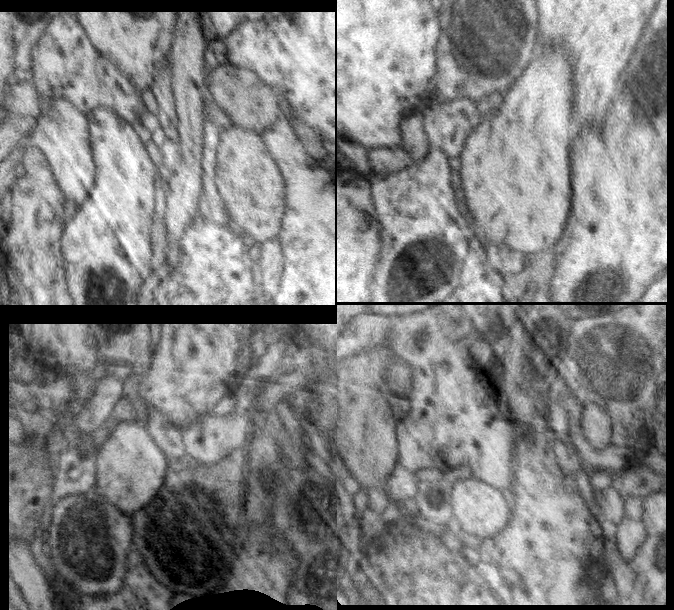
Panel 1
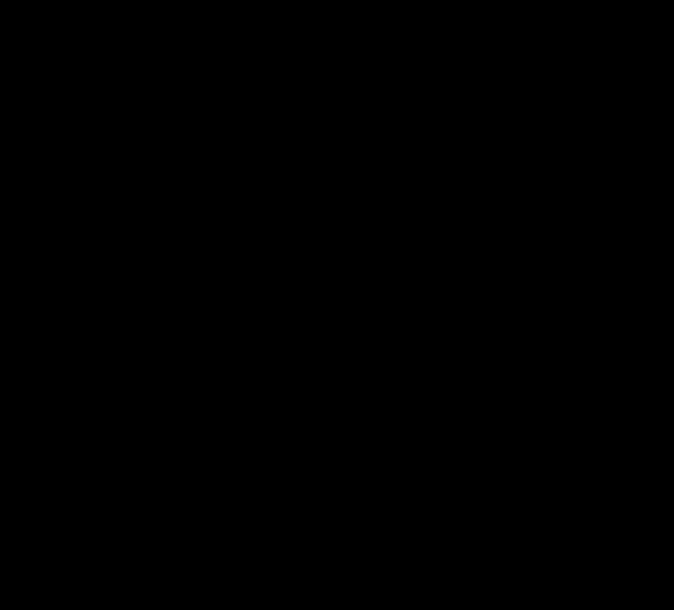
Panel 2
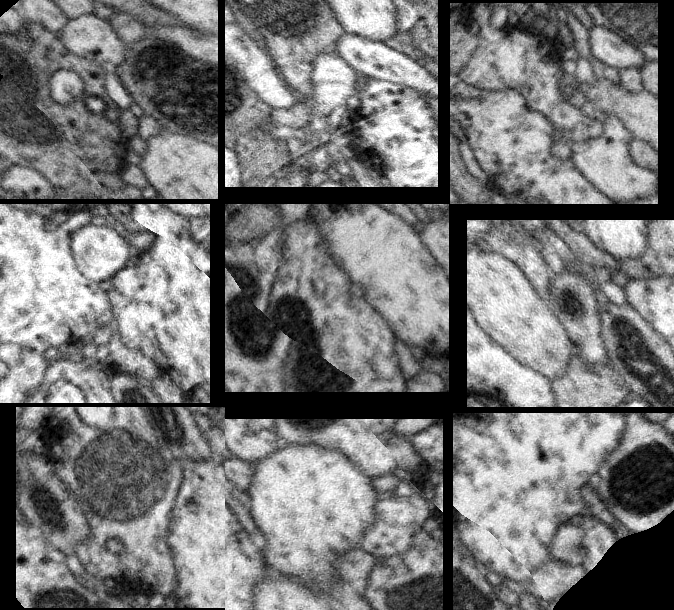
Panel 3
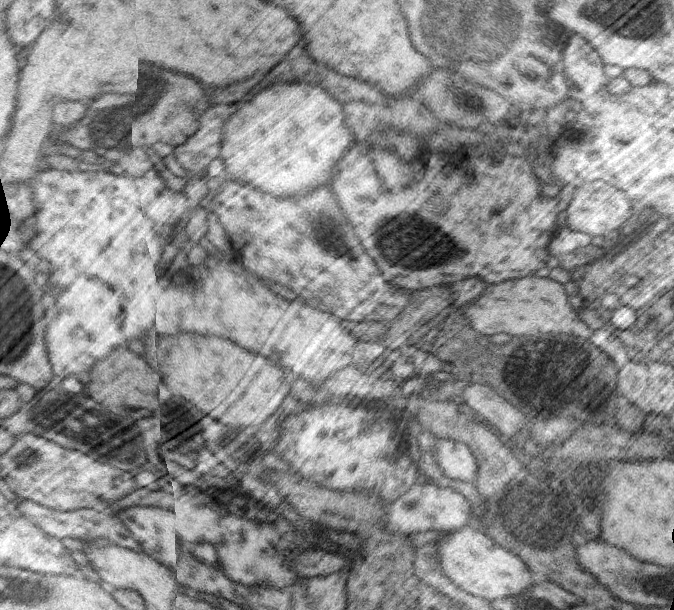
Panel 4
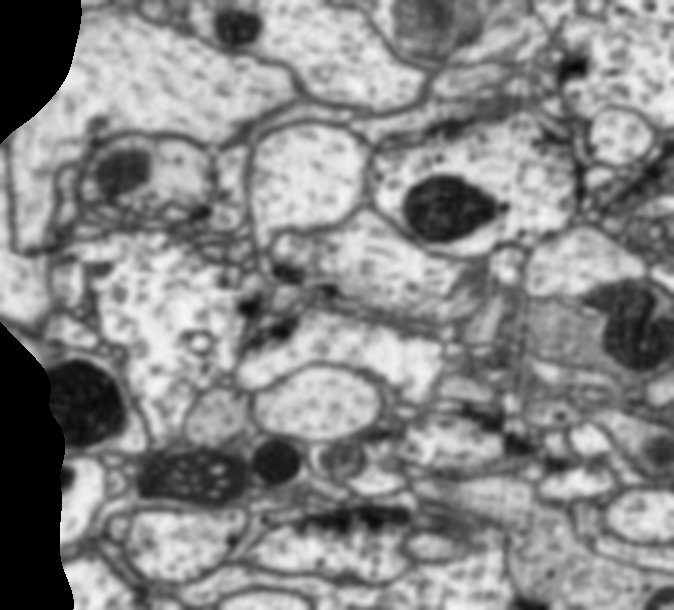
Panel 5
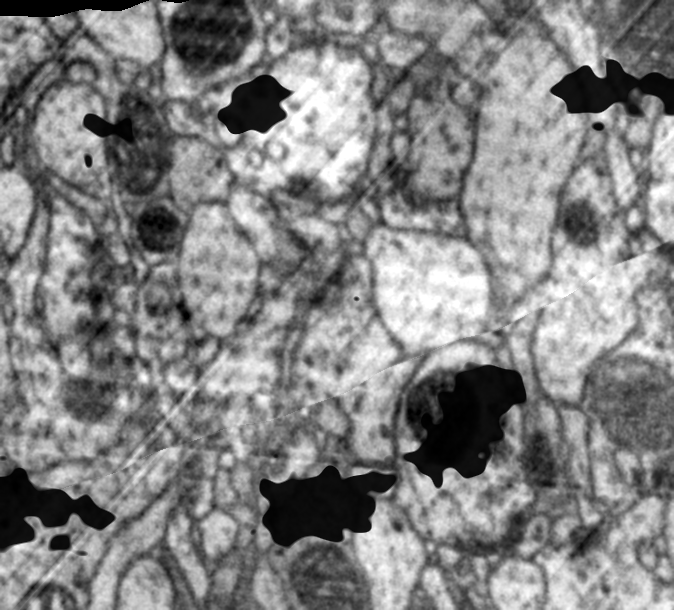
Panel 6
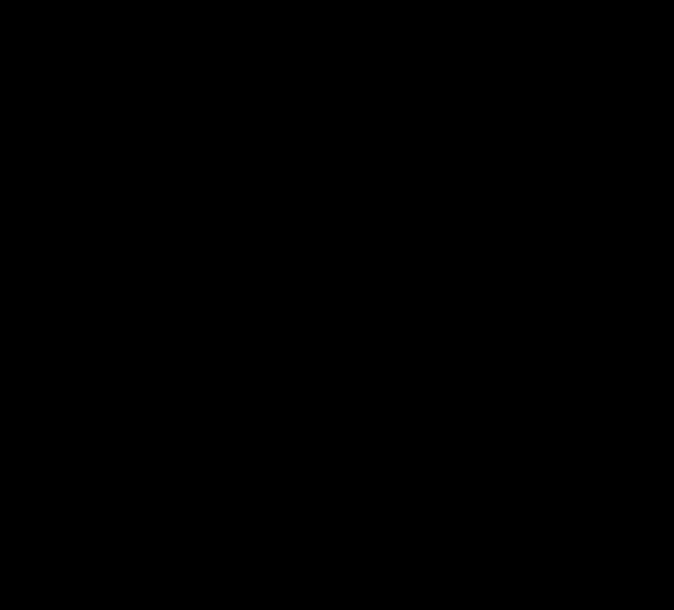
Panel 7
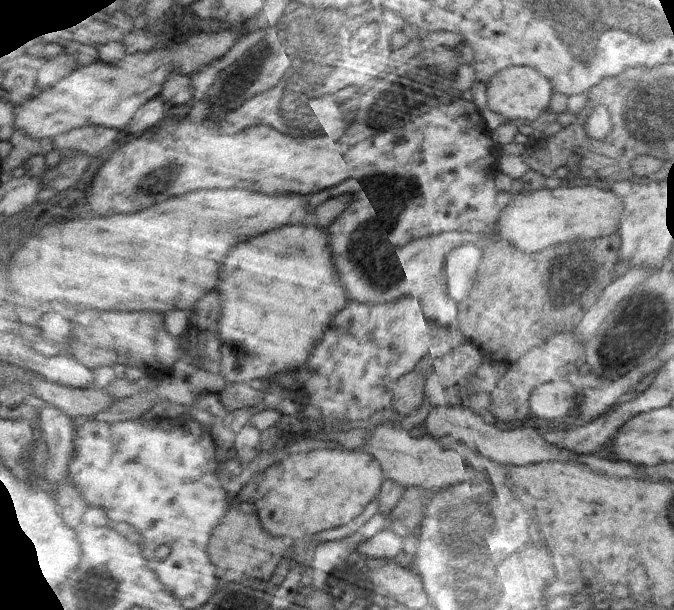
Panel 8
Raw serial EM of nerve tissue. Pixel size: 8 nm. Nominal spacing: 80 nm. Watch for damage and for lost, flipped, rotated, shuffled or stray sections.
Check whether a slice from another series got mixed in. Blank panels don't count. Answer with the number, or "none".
none

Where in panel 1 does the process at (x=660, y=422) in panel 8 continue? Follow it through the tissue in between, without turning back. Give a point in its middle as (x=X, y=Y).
(x=131, y=469)

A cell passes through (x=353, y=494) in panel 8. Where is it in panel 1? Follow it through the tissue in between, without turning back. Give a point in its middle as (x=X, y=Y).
(x=248, y=180)

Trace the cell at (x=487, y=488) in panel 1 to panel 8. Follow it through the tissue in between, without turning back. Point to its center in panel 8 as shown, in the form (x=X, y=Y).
(x=520, y=93)

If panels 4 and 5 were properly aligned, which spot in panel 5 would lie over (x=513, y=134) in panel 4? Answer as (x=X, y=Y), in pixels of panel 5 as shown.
(x=510, y=89)

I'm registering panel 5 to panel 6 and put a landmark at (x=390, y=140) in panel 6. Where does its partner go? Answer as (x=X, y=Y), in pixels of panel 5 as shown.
(x=159, y=221)

